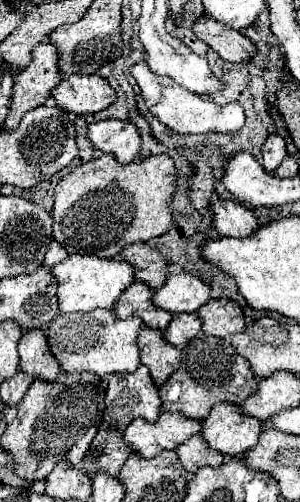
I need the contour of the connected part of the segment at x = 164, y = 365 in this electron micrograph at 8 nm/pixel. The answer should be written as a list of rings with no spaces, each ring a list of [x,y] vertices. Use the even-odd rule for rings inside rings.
[[[144,325],[138,335],[138,347],[142,363],[150,369],[154,383],[162,387],[166,379],[178,369],[180,349],[164,341],[162,329],[150,329],[148,325]]]

